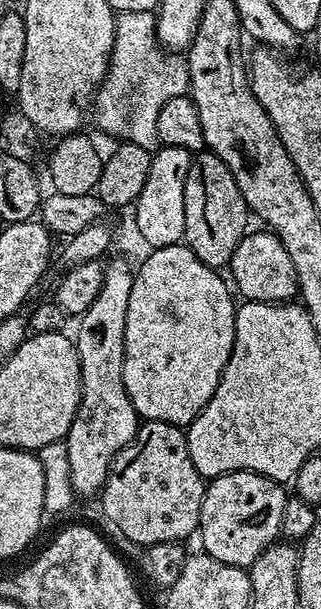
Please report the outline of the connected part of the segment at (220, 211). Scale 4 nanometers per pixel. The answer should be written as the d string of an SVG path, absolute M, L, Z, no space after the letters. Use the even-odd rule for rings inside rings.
M200 149L193 154L190 173L186 173L184 208L186 229L183 242L207 267L227 268L232 262L234 249L238 249L238 241L242 241L249 230L250 212L242 193L238 193L234 173L226 169L213 151Z

